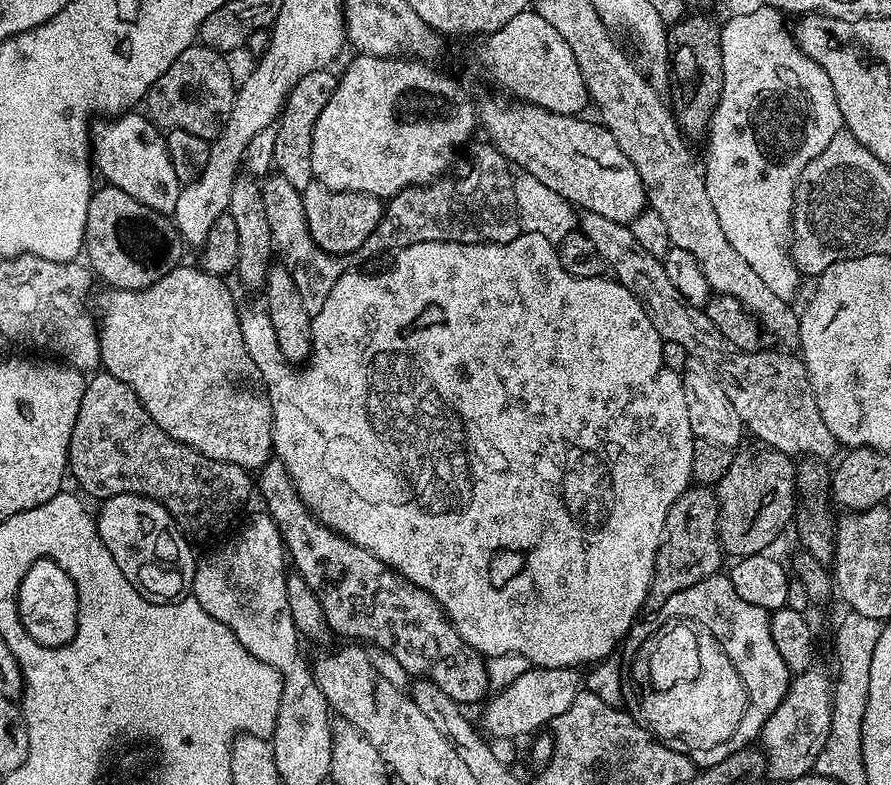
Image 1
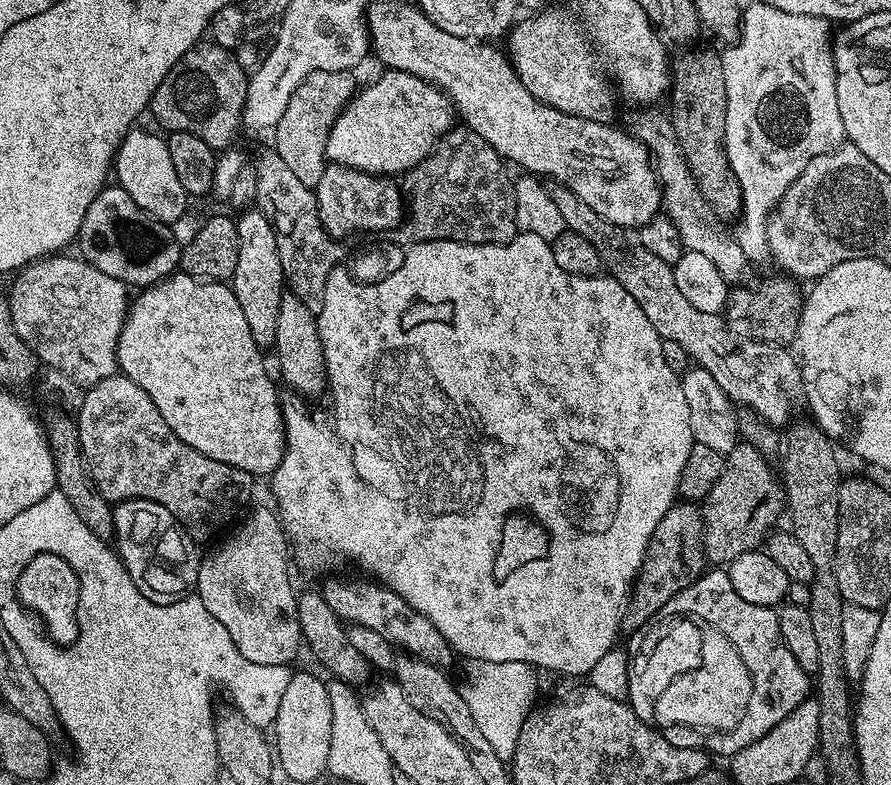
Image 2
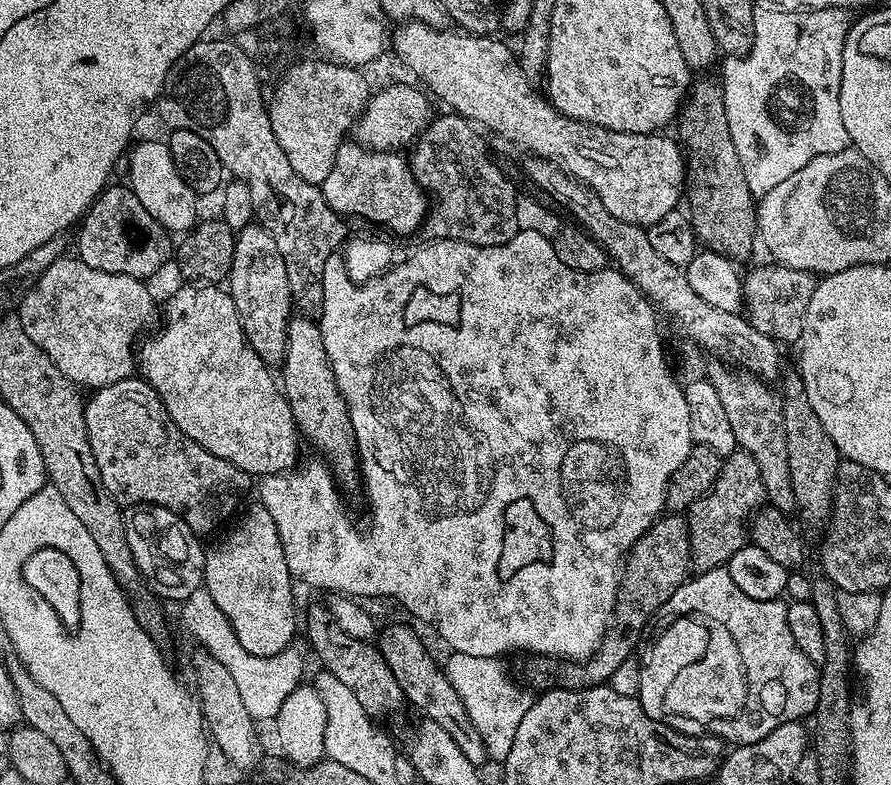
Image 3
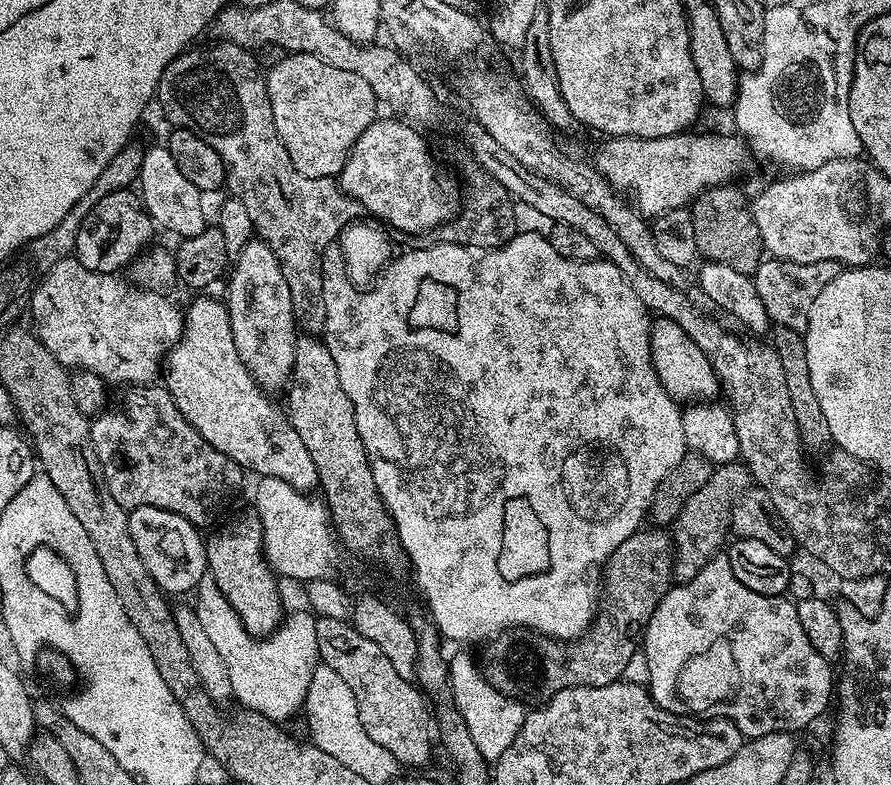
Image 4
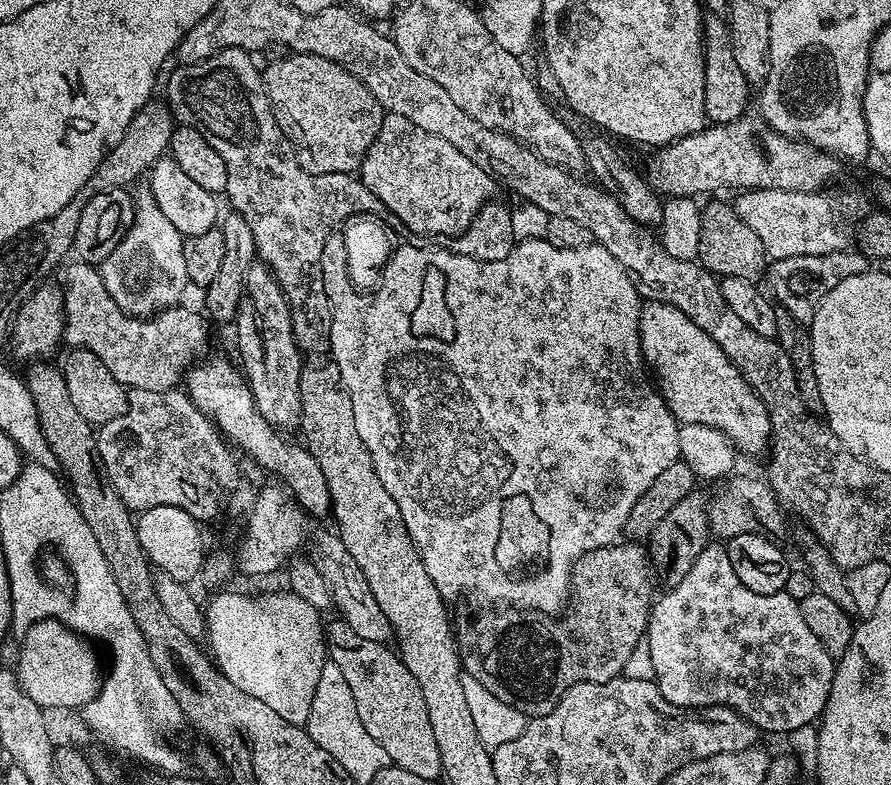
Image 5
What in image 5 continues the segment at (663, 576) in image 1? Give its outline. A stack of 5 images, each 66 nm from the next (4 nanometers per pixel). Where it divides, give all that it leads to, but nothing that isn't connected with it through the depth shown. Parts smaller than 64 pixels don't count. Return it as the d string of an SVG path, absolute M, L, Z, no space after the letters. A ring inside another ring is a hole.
M617 542L606 548L590 550L574 562L570 593L572 616L557 618L531 610L496 610L493 616L480 616L461 632L459 629L455 638L463 671L478 678L478 682L482 682L490 694L502 698L506 706L514 706L514 710L523 712L528 718L550 714L570 686L601 684L616 679L623 673L630 654L634 654L636 647L645 639L648 616L654 603L652 557L643 543L624 543Z

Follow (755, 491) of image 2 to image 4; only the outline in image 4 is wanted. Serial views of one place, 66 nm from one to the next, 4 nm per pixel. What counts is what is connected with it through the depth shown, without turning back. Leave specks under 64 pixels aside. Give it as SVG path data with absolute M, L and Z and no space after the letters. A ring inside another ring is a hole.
M733 462L713 467L706 486L686 498L686 506L682 506L678 518L670 525L674 549L672 575L677 581L694 578L694 574L698 574L698 570L702 570L702 566L706 566L706 562L725 547L730 536L730 509L734 501L749 487L747 464Z

